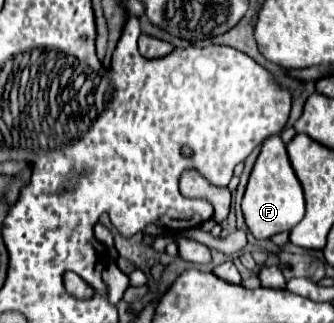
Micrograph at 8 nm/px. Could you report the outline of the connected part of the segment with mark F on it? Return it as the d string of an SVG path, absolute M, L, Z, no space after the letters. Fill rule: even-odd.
M268 137L262 143L260 155L254 163L254 169L250 173L244 197L242 197L242 213L248 231L256 239L270 239L272 235L280 231L290 231L294 225L298 225L304 217L304 193L298 177L294 175L294 169L290 167L290 159L286 155L286 145L282 139Z

